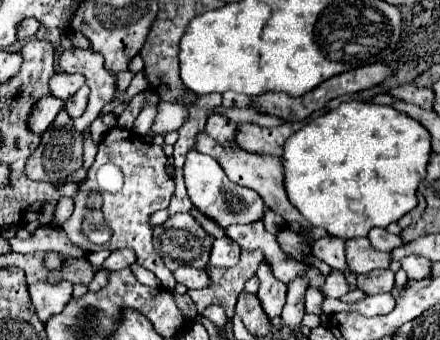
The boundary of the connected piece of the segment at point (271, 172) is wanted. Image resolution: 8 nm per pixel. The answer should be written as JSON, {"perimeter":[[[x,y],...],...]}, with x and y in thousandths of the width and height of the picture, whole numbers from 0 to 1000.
{"perimeter":[[[455,394],[455,400],[450,400],[450,447],[491,465],[491,476],[505,488],[505,500],[514,506],[514,518],[518,518],[527,535],[582,559],[582,565],[600,582],[605,606],[609,606],[618,624],[627,624],[632,635],[641,635],[650,653],[682,653],[682,659],[691,659],[691,665],[700,659],[700,653],[686,641],[686,629],[677,629],[677,618],[659,600],[659,588],[655,588],[655,576],[650,576],[645,524],[641,524],[645,512],[641,512],[641,476],[636,476],[636,465],[614,459],[614,453],[568,453],[568,447],[541,435],[541,429],[505,429],[505,424],[491,418],[486,406],[477,406],[473,394]]]}

